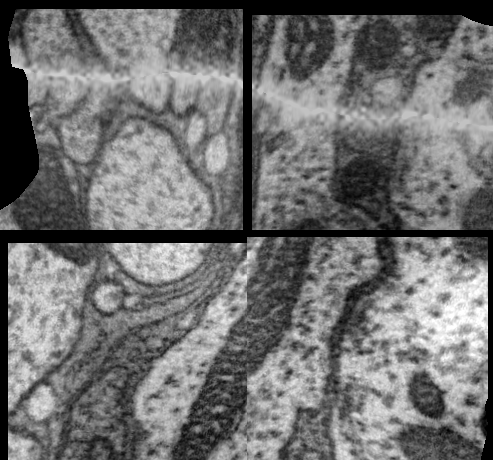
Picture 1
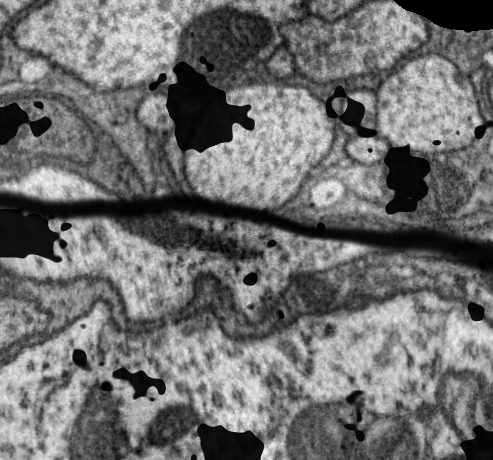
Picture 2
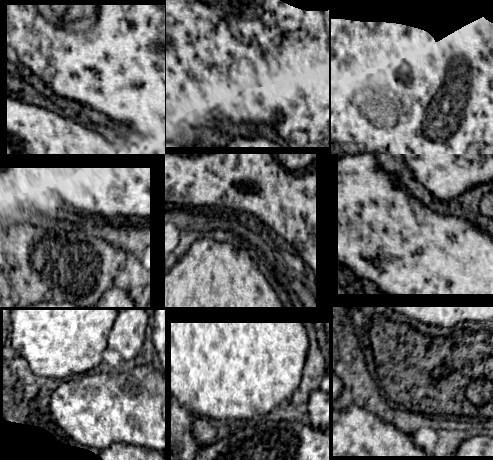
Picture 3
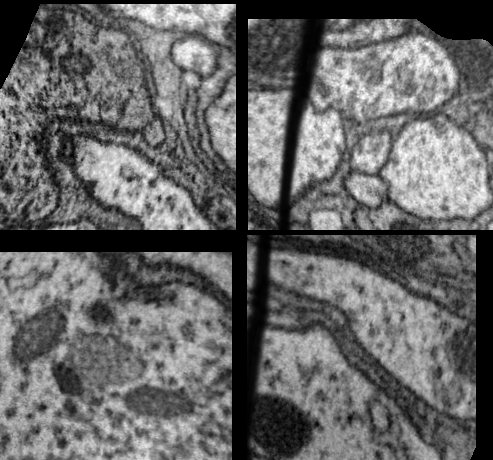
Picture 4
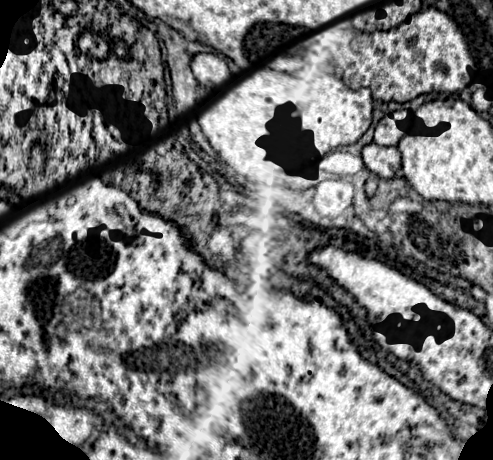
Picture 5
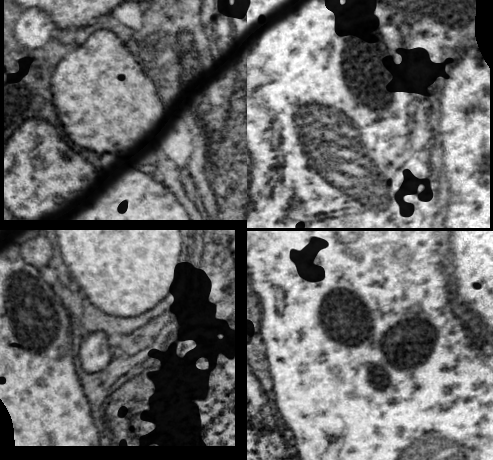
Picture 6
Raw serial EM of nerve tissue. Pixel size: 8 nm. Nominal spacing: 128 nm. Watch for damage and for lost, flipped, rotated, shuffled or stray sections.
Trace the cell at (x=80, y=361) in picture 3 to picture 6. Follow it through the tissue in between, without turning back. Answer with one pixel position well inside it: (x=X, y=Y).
(x=103, y=98)

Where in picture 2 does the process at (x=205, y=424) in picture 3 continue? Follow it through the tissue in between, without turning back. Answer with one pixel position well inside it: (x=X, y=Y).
(x=281, y=64)

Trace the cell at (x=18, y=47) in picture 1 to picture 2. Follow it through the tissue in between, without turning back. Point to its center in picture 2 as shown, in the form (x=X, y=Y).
(x=343, y=0)

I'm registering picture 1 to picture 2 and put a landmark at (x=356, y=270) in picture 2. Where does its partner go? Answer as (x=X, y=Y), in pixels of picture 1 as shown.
(x=337, y=152)

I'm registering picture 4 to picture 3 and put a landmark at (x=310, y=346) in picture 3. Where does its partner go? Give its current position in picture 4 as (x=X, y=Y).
(x=217, y=125)

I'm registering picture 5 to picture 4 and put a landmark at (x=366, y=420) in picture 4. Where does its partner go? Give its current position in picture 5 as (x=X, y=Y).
(x=368, y=419)

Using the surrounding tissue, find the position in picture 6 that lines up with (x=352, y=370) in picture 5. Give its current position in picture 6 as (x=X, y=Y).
(x=288, y=35)

